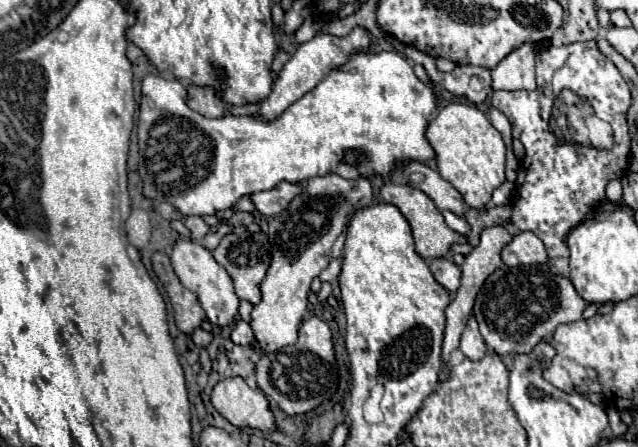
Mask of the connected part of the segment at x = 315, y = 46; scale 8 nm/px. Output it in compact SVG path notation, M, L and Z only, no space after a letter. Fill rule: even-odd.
M359 26L355 30L351 30L347 36L343 36L343 38L337 38L337 36L331 36L331 34L317 34L309 42L299 44L293 58L277 74L275 88L273 88L271 96L251 116L261 120L261 122L273 122L277 116L281 116L281 112L285 112L285 108L289 108L289 104L297 102L301 96L305 96L305 92L311 92L333 68L339 68L341 64L345 64L349 60L349 56L353 52L365 50L367 46L369 46L367 32L363 28L359 28Z

